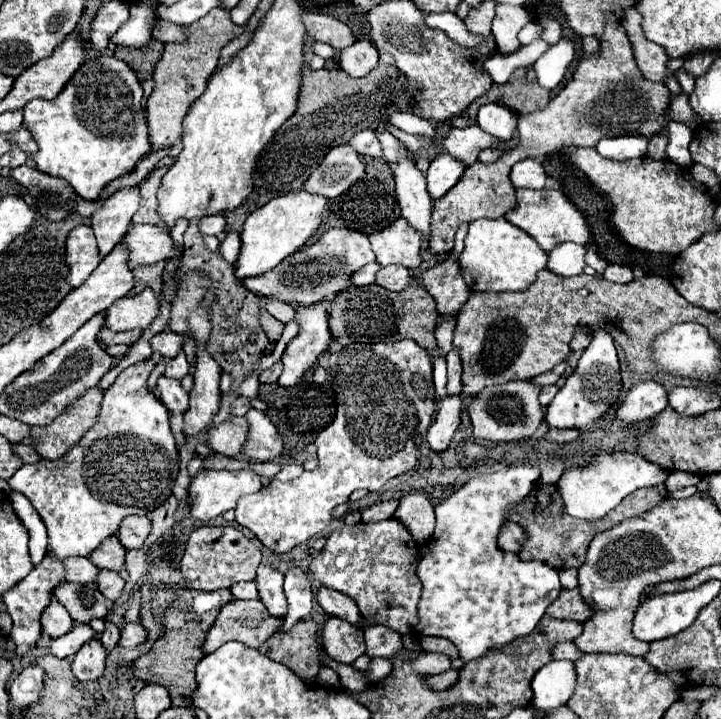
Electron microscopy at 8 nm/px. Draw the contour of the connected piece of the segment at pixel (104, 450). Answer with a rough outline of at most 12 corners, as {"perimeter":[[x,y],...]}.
{"perimeter":[[151,361],[119,373],[67,457],[23,465],[11,489],[49,535],[3,593],[15,643],[123,517],[171,495],[179,459]]}

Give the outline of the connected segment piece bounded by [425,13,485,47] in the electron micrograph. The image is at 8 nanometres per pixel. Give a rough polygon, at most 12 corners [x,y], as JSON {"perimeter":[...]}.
{"perimeter":[[425,13],[431,29],[441,29],[463,47],[485,37],[471,35],[455,13]]}

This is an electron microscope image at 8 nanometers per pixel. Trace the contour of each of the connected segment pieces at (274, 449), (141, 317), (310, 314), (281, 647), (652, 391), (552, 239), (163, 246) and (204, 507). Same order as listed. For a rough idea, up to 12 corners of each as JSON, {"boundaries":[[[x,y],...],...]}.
{"boundaries":[[[249,409],[241,447],[251,461],[279,457],[283,441],[263,411]],[[151,287],[105,309],[103,329],[145,329],[159,311]],[[325,301],[297,307],[300,325],[283,353],[281,387],[329,347]],[[299,621],[257,651],[313,681],[321,669],[317,625]],[[649,379],[627,393],[617,417],[645,421],[667,407],[667,389]],[[517,189],[507,221],[545,251],[587,245],[583,213],[561,191]],[[133,225],[121,239],[127,265],[167,261],[175,255],[169,231]],[[199,469],[189,483],[189,515],[211,521],[257,493],[253,471]]]}

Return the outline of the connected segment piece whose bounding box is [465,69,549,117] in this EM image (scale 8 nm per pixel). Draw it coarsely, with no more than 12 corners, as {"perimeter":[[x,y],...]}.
{"perimeter":[[515,69],[507,83],[493,83],[465,109],[475,117],[485,103],[501,103],[523,115],[545,107],[549,91],[531,69]]}

